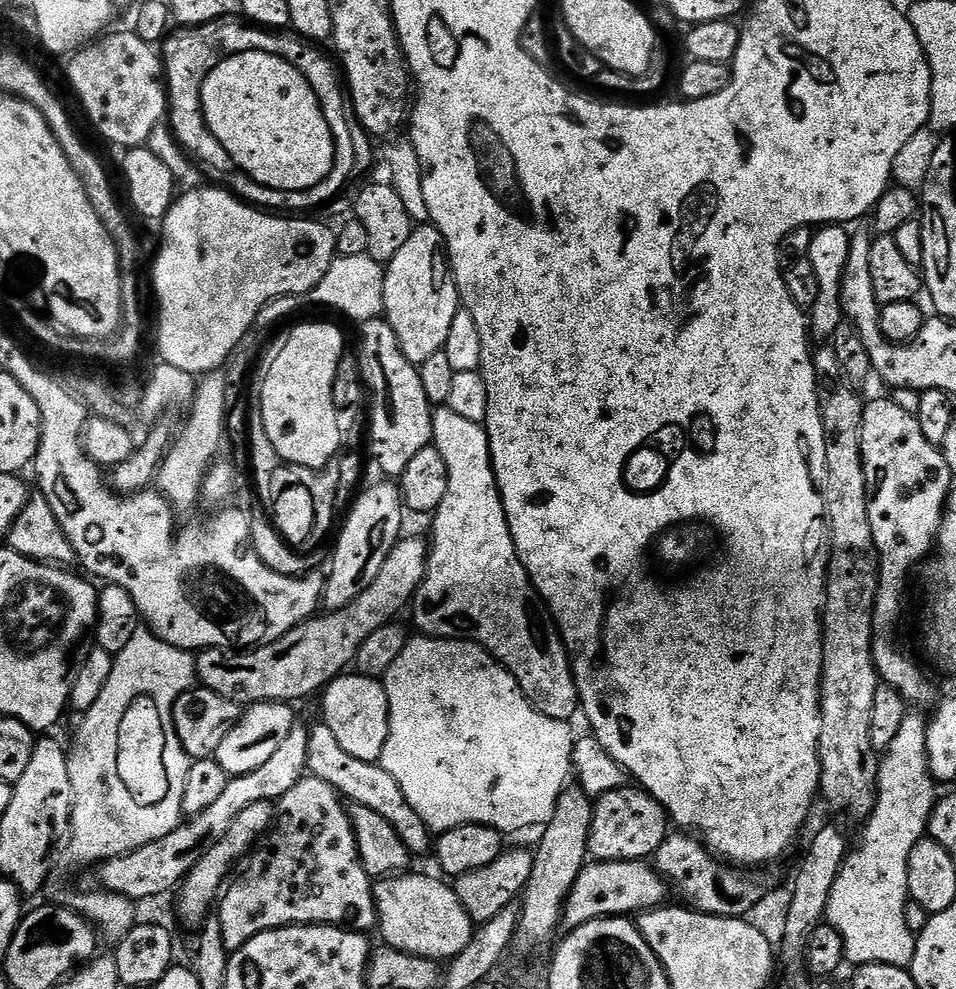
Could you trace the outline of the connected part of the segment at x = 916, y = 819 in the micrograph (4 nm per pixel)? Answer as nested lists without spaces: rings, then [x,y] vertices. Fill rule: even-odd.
[[[909,711],[902,722],[894,742],[890,742],[887,752],[879,757],[880,769],[876,781],[876,804],[871,816],[863,821],[864,833],[860,836],[860,845],[855,845],[844,858],[840,876],[834,882],[828,899],[827,923],[835,926],[842,934],[844,954],[849,965],[889,964],[899,968],[908,968],[914,958],[916,936],[906,926],[906,906],[910,902],[908,895],[908,863],[910,850],[919,840],[925,839],[928,822],[936,809],[938,781],[932,775],[928,765],[928,725],[923,711]]]

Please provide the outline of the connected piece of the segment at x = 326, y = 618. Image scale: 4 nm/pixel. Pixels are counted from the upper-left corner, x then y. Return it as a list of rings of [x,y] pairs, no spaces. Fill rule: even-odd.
[[[427,539],[396,541],[394,550],[382,562],[378,578],[350,606],[336,612],[317,615],[292,628],[273,644],[262,644],[239,654],[229,654],[223,648],[210,648],[195,657],[196,675],[203,687],[222,694],[241,706],[293,702],[319,693],[337,676],[349,671],[358,654],[358,646],[382,626],[393,623],[400,611],[411,605],[428,569],[430,544]]]

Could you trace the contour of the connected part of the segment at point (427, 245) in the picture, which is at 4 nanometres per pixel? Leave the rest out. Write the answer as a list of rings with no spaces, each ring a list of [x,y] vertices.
[[[431,223],[413,227],[402,250],[385,267],[382,313],[394,334],[398,334],[398,346],[402,346],[402,354],[411,364],[418,366],[444,351],[454,314],[461,308],[460,291],[456,289],[442,234]]]

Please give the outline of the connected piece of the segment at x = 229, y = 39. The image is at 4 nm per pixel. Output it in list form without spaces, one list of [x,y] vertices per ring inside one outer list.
[[[230,18],[226,21],[218,19],[212,20],[208,24],[180,26],[163,41],[162,63],[166,77],[166,91],[169,96],[178,92],[178,88],[182,93],[182,88],[186,88],[186,86],[188,86],[186,88],[187,94],[192,93],[190,86],[201,91],[209,74],[225,58],[235,56],[236,48],[240,48],[240,28],[236,28],[239,21],[236,18]]]

